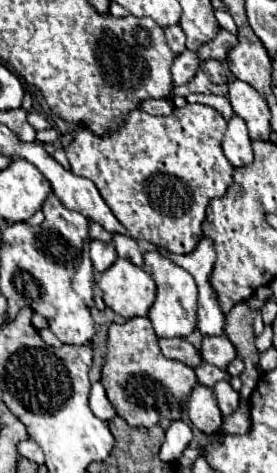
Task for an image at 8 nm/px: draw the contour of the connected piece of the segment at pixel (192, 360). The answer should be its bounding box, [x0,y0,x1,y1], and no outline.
[158,339,202,367]

